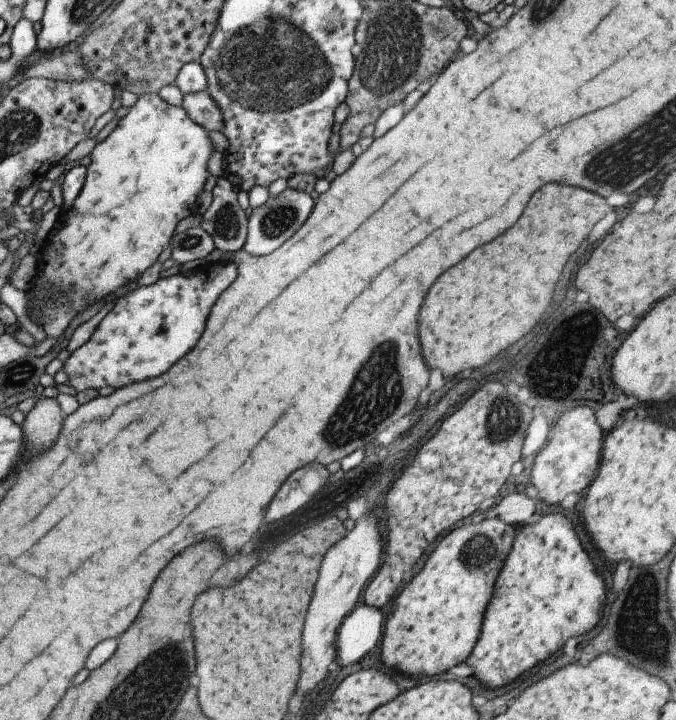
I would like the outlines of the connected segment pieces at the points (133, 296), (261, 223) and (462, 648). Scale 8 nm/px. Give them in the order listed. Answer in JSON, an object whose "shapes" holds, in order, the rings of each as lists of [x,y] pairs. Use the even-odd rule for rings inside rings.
{"shapes":[[[[218,259],[216,262],[201,261],[195,275],[177,273],[157,279],[149,286],[136,286],[131,294],[119,298],[115,306],[97,324],[88,340],[70,352],[68,358],[62,362],[62,369],[66,374],[65,384],[75,388],[77,393],[88,389],[99,390],[103,386],[119,388],[131,382],[155,378],[167,368],[171,368],[199,340],[209,308],[213,306],[217,296],[235,280],[235,268],[236,265],[229,259]]],[[[286,188],[276,196],[269,196],[261,206],[253,207],[246,224],[246,239],[241,245],[247,255],[263,256],[283,244],[305,222],[313,208],[313,200],[307,193]]],[[[487,515],[481,522],[473,524],[463,524],[462,526],[457,526],[454,530],[451,530],[448,534],[442,538],[442,540],[435,546],[435,549],[427,556],[424,564],[414,576],[403,586],[403,590],[393,598],[393,610],[387,614],[387,620],[385,620],[385,626],[383,626],[383,640],[379,642],[379,660],[381,664],[387,668],[395,668],[399,670],[401,674],[407,674],[407,676],[417,676],[417,674],[423,674],[425,678],[431,678],[431,676],[439,677],[437,674],[443,675],[443,673],[449,670],[455,664],[464,662],[464,660],[469,656],[472,651],[473,646],[475,646],[475,640],[479,636],[479,630],[483,618],[483,613],[485,606],[488,603],[489,596],[493,592],[493,585],[495,577],[499,572],[499,568],[504,563],[505,556],[511,548],[511,543],[513,542],[513,537],[517,528],[513,528],[509,525],[505,526],[499,519],[491,518]]]]}

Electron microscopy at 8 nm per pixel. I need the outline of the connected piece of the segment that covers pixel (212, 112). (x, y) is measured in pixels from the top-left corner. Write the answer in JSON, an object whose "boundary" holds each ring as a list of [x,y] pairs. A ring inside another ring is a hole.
{"boundary":[[[205,89],[196,93],[182,95],[180,107],[191,122],[201,126],[207,132],[221,128],[221,113]]]}

